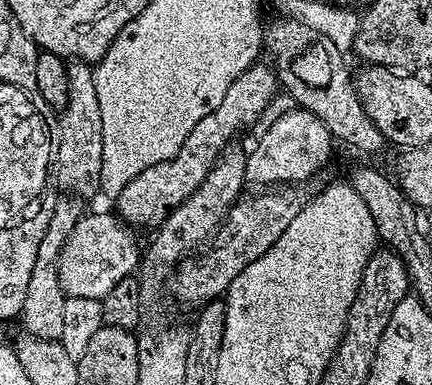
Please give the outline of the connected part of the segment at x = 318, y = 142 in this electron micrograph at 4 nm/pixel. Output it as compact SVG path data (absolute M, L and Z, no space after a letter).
M299 106L284 112L264 133L260 141L246 155L244 179L249 185L296 186L300 180L308 180L328 160L334 137L323 122L314 114Z

